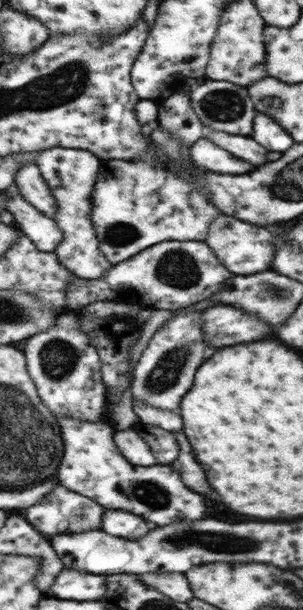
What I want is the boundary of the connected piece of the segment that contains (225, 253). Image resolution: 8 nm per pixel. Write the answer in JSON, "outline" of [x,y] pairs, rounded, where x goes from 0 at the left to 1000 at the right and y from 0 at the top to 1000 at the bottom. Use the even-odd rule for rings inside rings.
{"outline":[[[719,356],[700,369],[700,382],[680,389],[680,398],[706,408],[713,421],[776,451],[838,451],[858,444],[884,444],[904,428],[908,385],[865,370],[825,369],[812,362],[785,362],[772,356]]]}

